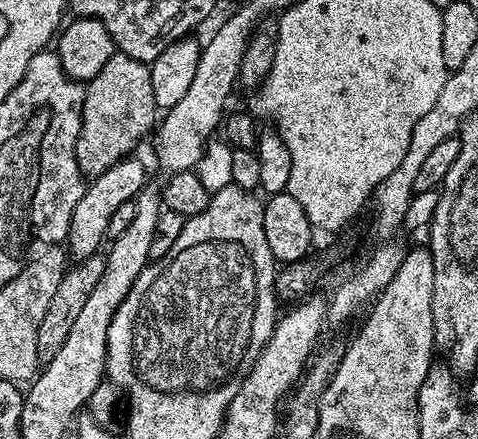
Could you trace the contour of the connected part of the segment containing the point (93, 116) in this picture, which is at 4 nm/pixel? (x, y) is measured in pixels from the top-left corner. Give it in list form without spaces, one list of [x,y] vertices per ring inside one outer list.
[[[117,51],[110,59],[110,63],[106,63],[106,67],[102,67],[102,71],[98,71],[98,75],[94,75],[94,79],[87,82],[84,91],[82,123],[80,124],[80,134],[76,144],[76,158],[78,159],[80,172],[84,174],[85,178],[91,179],[102,175],[102,171],[110,171],[110,167],[114,167],[114,163],[124,160],[135,150],[132,148],[148,132],[148,136],[153,132],[157,121],[158,110],[154,99],[151,68],[145,62]]]

